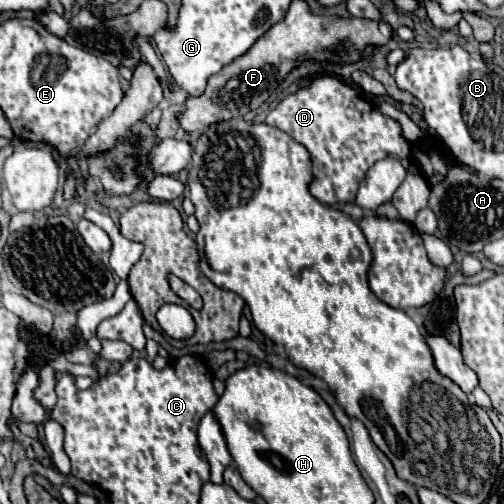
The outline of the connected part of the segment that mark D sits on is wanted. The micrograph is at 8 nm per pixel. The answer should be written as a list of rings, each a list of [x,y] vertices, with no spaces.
[[[333,76],[315,78],[307,90],[299,90],[287,96],[277,108],[267,114],[265,122],[283,130],[297,144],[307,148],[313,162],[313,180],[309,184],[309,190],[319,202],[327,206],[353,202],[365,172],[377,160],[383,160],[387,156],[409,158],[417,162],[421,174],[431,184],[441,182],[451,166],[449,158],[445,154],[441,156],[439,146],[429,140],[421,144],[409,144],[401,136],[401,128],[395,120],[383,116],[365,98],[361,98],[353,86]]]

